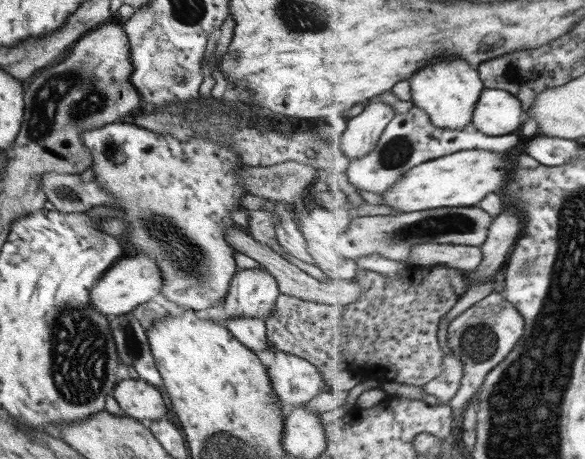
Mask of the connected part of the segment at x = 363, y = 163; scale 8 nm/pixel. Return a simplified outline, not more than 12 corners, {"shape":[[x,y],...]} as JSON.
{"shape":[[413,105],[371,154],[346,160],[354,193],[385,195],[411,169],[467,149],[503,152],[520,132],[440,128]]}

